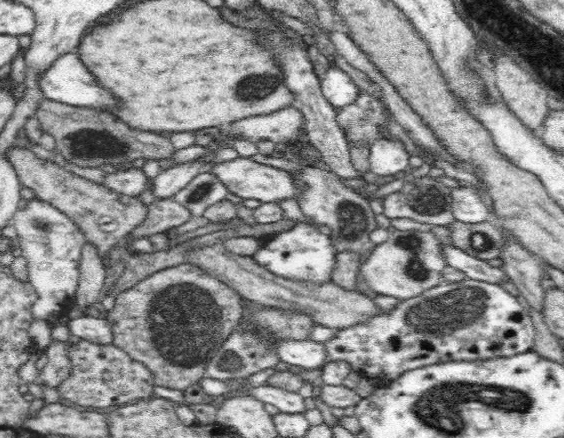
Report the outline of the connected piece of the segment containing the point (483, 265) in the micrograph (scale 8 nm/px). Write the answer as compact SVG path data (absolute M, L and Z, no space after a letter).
M454 245L445 246L445 256L447 263L463 271L467 278L498 285L510 280L501 267L492 267L486 260L467 254Z

